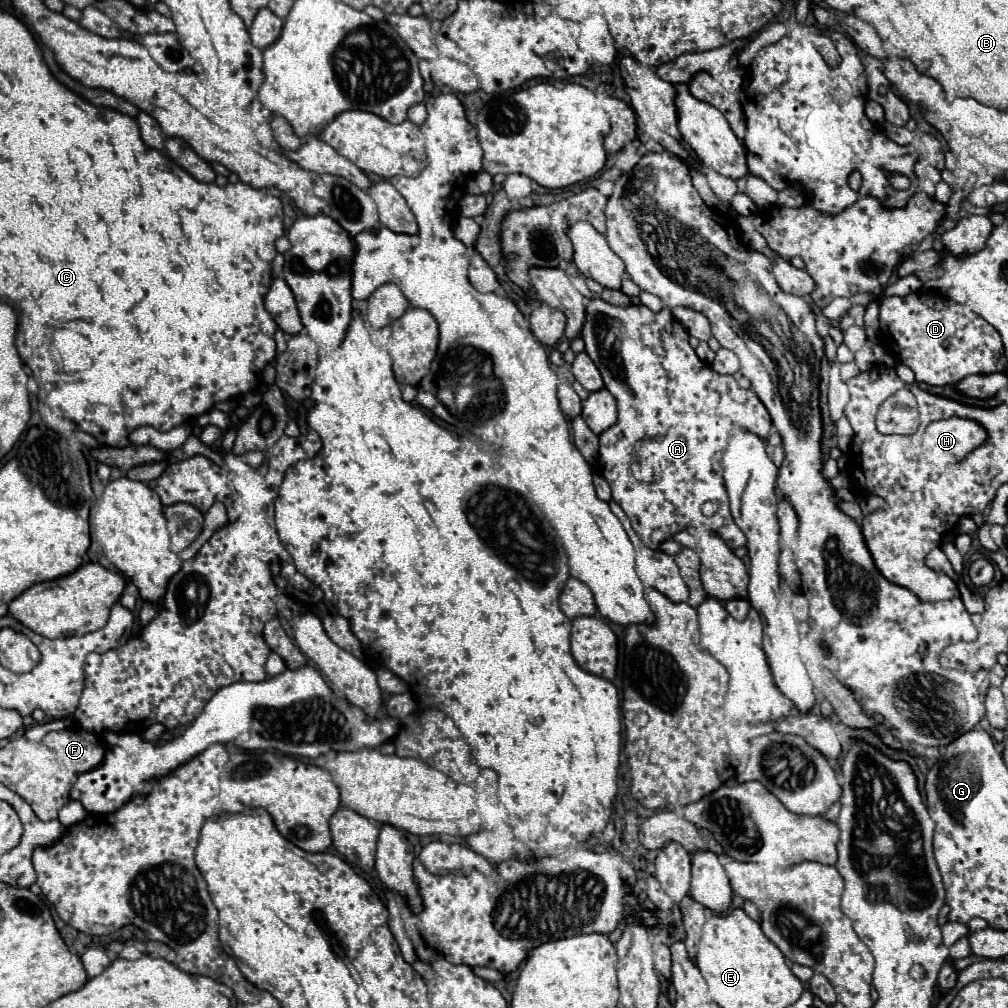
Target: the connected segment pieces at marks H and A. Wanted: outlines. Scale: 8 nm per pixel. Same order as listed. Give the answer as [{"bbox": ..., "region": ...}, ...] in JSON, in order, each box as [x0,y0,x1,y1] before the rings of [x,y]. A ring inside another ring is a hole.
[{"bbox":[922,418,988,468],"region":[[[946,418],[928,424],[922,448],[928,462],[948,468],[988,440],[984,426],[970,418]]]},{"bbox":[582,296,772,550],"region":[[[594,296],[586,304],[582,340],[586,344],[586,354],[602,374],[606,390],[618,400],[618,422],[600,434],[602,474],[612,488],[612,498],[622,506],[640,540],[648,548],[658,548],[660,542],[672,538],[674,532],[680,532],[686,526],[694,526],[698,530],[716,532],[732,550],[746,546],[744,532],[734,524],[730,516],[720,460],[734,426],[742,426],[766,440],[772,420],[760,398],[752,390],[740,388],[734,376],[718,374],[710,368],[710,364],[702,362],[694,348],[688,344],[686,328],[666,306],[660,312],[652,312],[644,304],[614,306],[604,302],[600,296]],[[710,390],[720,394],[716,416],[708,416],[702,410]],[[708,500],[720,504],[718,512],[710,518],[706,518],[700,510]]]}]

